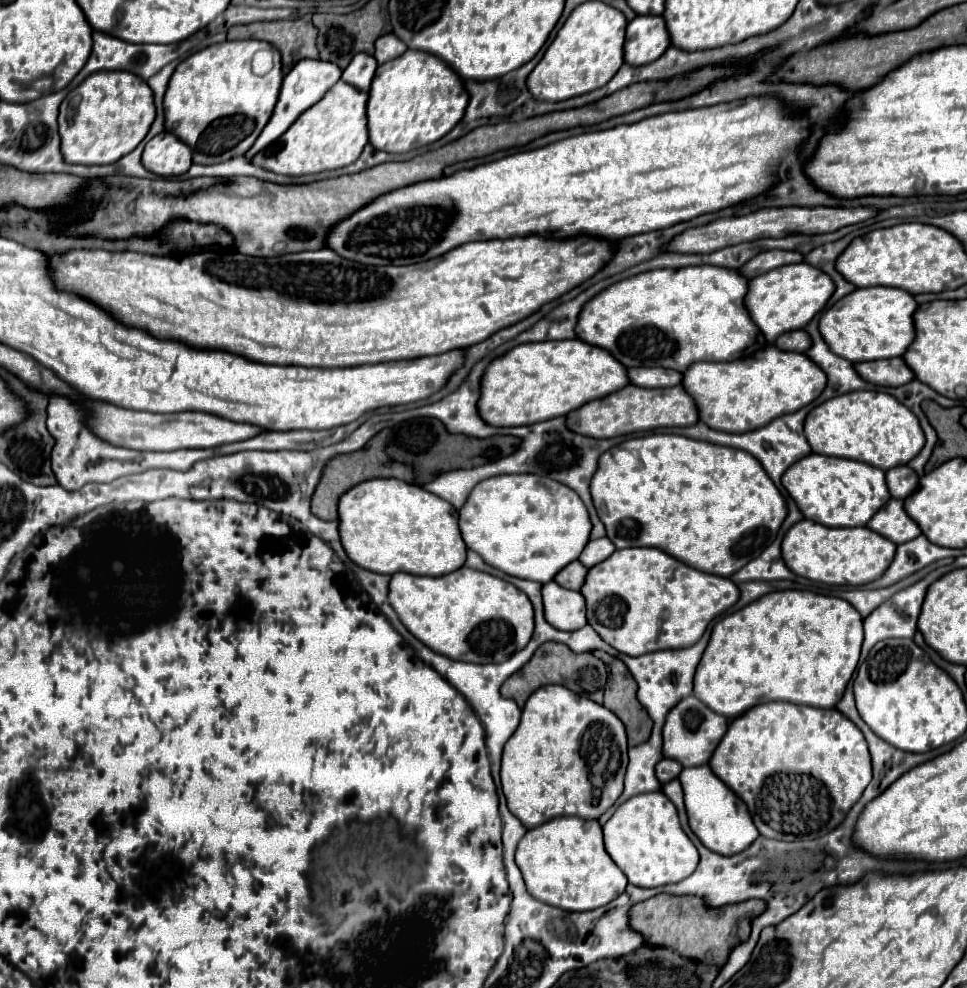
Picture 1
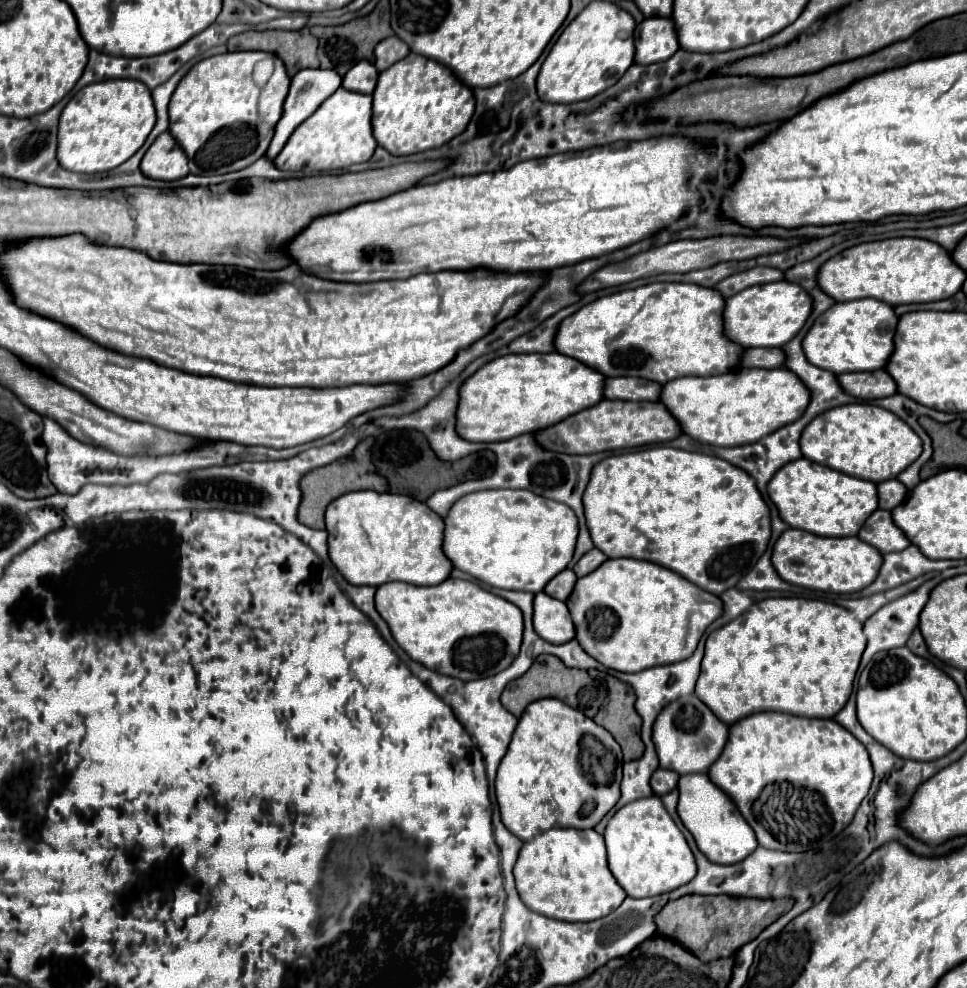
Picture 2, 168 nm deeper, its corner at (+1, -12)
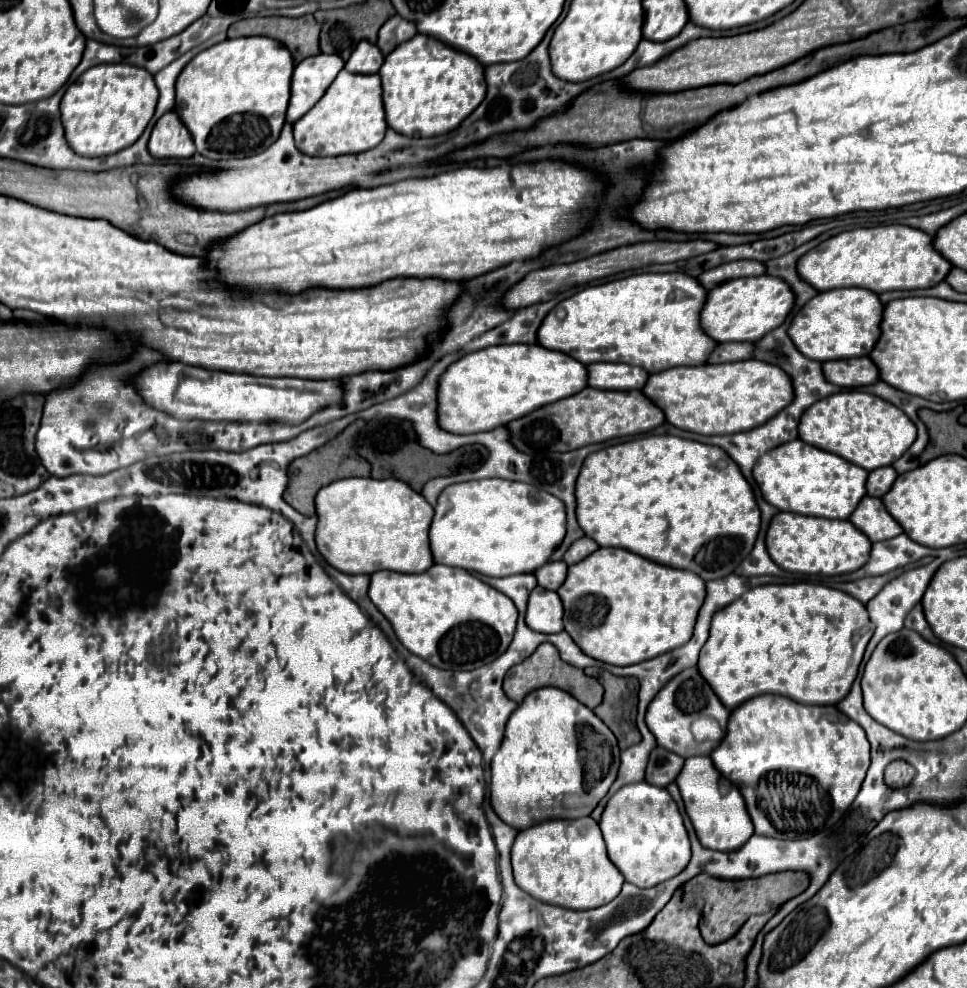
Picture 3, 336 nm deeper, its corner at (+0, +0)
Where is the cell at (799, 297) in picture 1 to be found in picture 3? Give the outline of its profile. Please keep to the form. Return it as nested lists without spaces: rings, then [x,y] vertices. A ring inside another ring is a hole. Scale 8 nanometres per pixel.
[[[771,275],[749,277],[749,279],[733,279],[715,287],[707,293],[705,305],[699,315],[701,329],[717,343],[729,341],[747,341],[755,343],[761,335],[777,329],[793,307],[793,291],[781,283],[781,279],[773,279]]]

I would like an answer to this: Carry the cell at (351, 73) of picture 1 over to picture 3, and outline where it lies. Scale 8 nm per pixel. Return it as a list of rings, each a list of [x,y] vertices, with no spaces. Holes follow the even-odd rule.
[[[361,41],[355,47],[355,51],[351,53],[349,61],[345,63],[345,69],[351,73],[369,75],[369,73],[377,73],[379,67],[383,65],[383,61],[385,61],[385,57],[377,45],[369,43],[369,41]]]

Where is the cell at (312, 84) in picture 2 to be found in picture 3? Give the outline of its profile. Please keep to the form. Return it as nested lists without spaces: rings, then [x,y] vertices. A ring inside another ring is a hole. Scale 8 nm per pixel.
[[[319,53],[303,59],[295,67],[291,81],[291,101],[287,109],[289,123],[301,119],[323,97],[323,93],[333,83],[343,65],[343,59],[337,55]]]

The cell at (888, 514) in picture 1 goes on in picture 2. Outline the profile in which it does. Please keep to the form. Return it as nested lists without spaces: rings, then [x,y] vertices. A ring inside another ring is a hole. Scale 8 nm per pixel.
[[[878,509],[874,511],[864,527],[860,529],[858,537],[872,547],[876,547],[880,553],[892,553],[892,551],[904,551],[904,547],[910,545],[908,537],[904,535],[902,529],[898,529],[892,521],[892,513]]]

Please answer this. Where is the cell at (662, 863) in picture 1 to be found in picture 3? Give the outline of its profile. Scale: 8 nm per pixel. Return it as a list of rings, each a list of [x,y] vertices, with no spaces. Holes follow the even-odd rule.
[[[645,781],[631,783],[621,787],[605,805],[605,811],[601,815],[599,827],[603,831],[603,839],[607,845],[607,855],[615,863],[615,867],[621,871],[625,881],[637,885],[637,887],[653,887],[657,883],[663,883],[675,875],[679,875],[689,859],[691,859],[691,843],[687,837],[687,829],[683,825],[683,817],[671,799],[667,789],[653,787]]]

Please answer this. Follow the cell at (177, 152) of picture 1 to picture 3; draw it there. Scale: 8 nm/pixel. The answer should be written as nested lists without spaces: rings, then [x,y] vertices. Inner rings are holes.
[[[169,111],[155,123],[155,127],[151,131],[151,139],[149,139],[149,153],[155,159],[193,157],[195,143],[193,143],[189,129],[183,125],[181,119],[169,119],[169,117],[177,117],[177,113]],[[165,121],[173,121],[173,123],[167,123],[167,127],[163,127]]]

